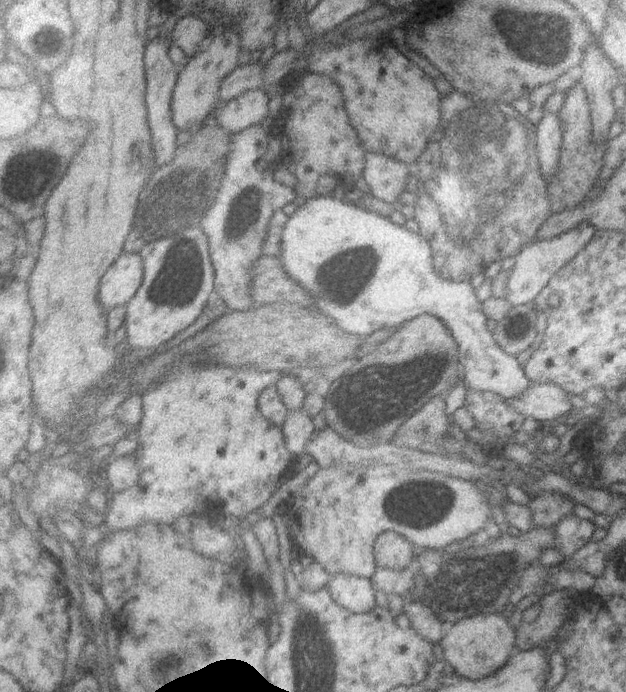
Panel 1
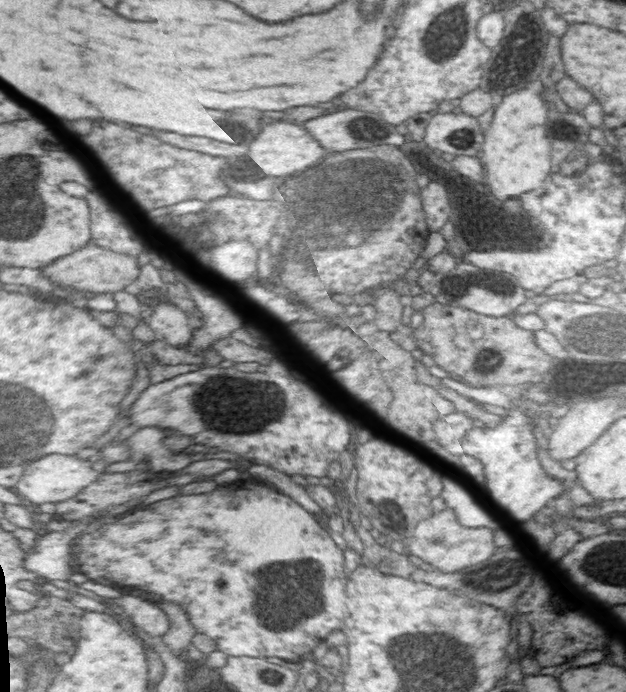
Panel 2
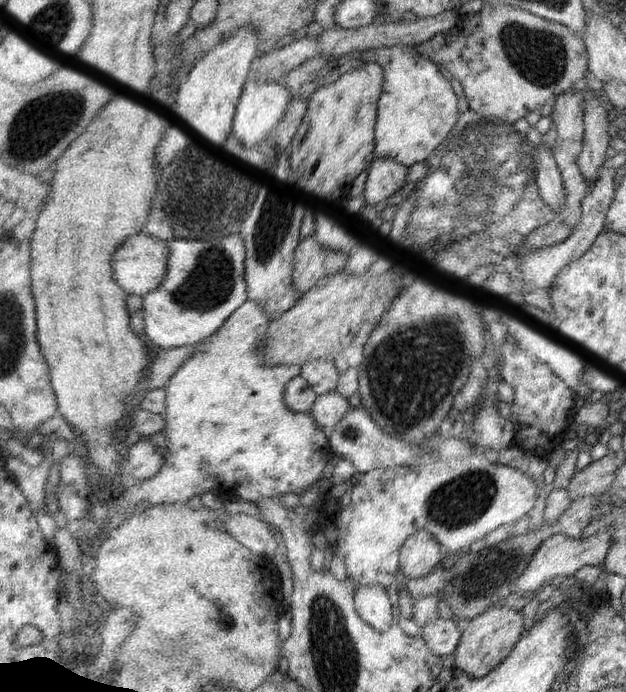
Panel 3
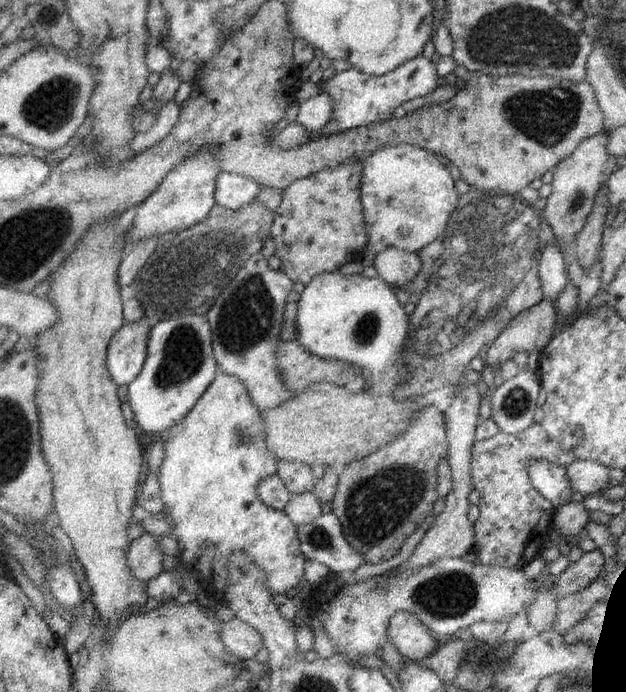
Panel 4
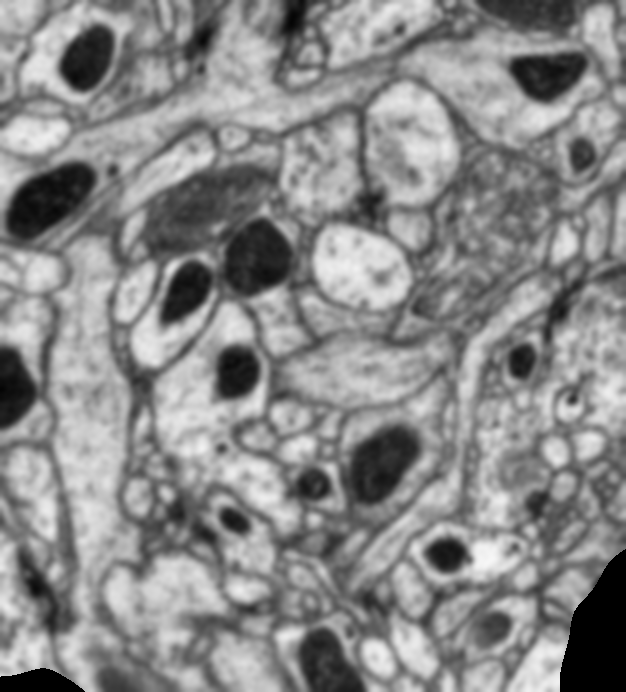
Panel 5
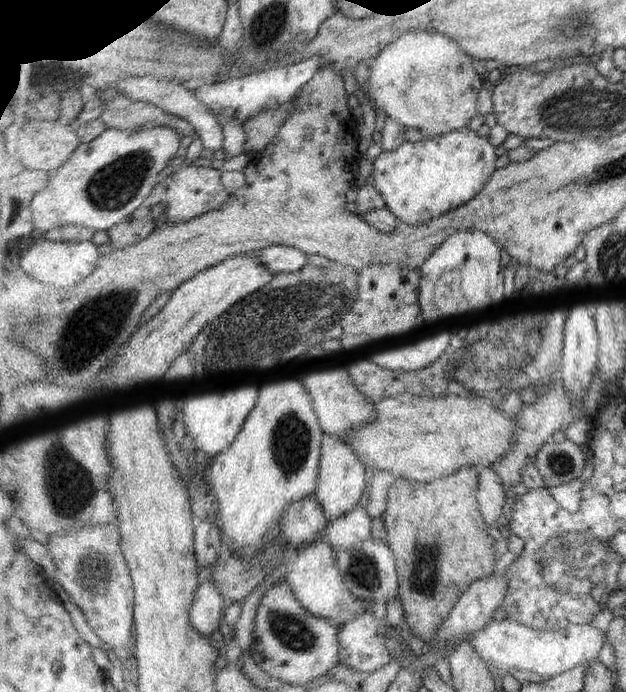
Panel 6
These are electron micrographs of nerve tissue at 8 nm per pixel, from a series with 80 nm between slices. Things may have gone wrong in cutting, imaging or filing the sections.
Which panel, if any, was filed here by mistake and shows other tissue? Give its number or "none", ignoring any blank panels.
2

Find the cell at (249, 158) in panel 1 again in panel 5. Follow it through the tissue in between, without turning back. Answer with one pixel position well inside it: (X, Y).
(259, 259)

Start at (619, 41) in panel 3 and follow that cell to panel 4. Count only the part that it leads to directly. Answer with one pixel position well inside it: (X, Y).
(622, 107)

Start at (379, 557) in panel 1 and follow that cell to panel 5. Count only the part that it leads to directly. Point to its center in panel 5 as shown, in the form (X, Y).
(411, 593)

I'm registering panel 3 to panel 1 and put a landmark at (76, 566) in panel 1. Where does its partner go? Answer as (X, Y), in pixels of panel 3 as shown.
(75, 561)

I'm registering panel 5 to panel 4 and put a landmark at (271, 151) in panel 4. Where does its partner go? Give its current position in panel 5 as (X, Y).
(273, 97)

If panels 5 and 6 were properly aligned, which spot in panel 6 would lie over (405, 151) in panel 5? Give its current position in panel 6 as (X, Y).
(461, 288)

